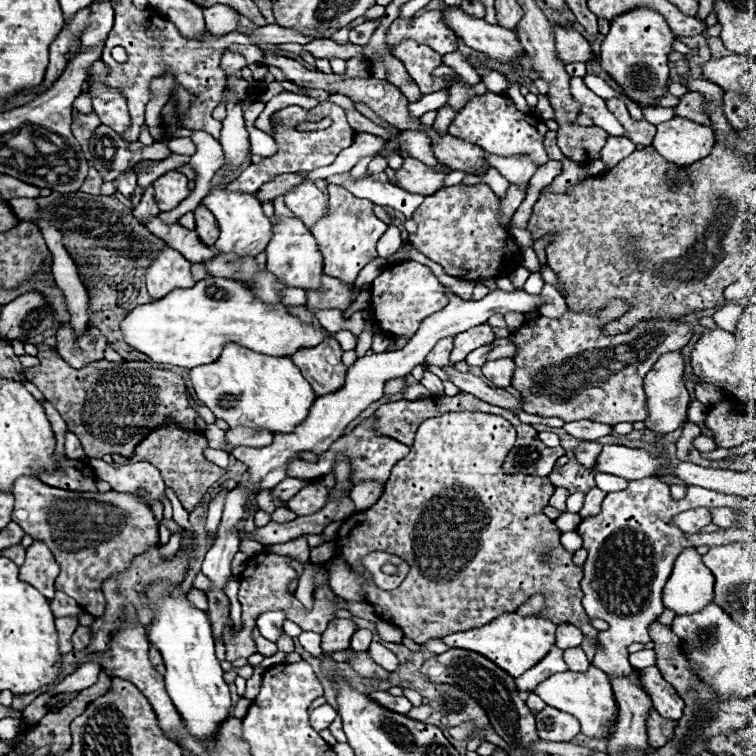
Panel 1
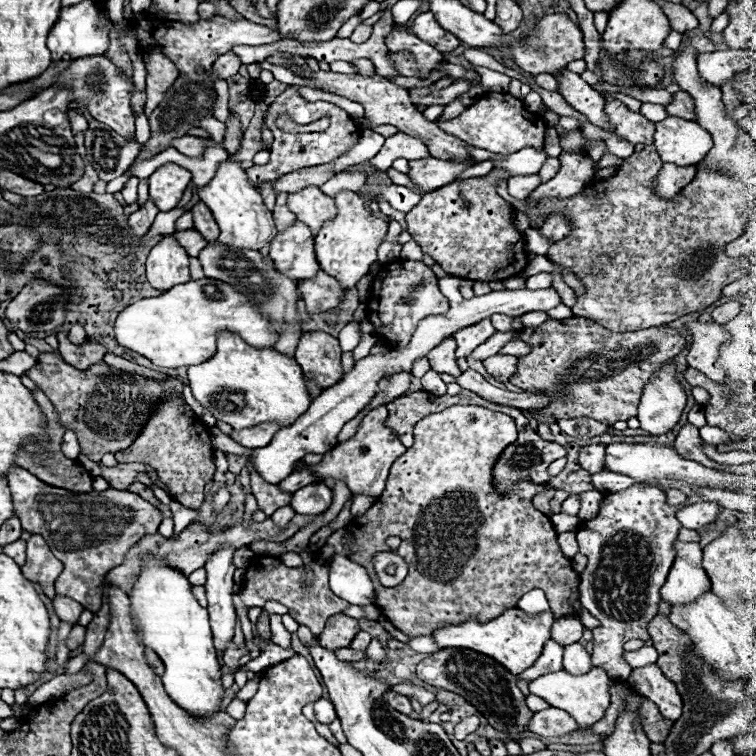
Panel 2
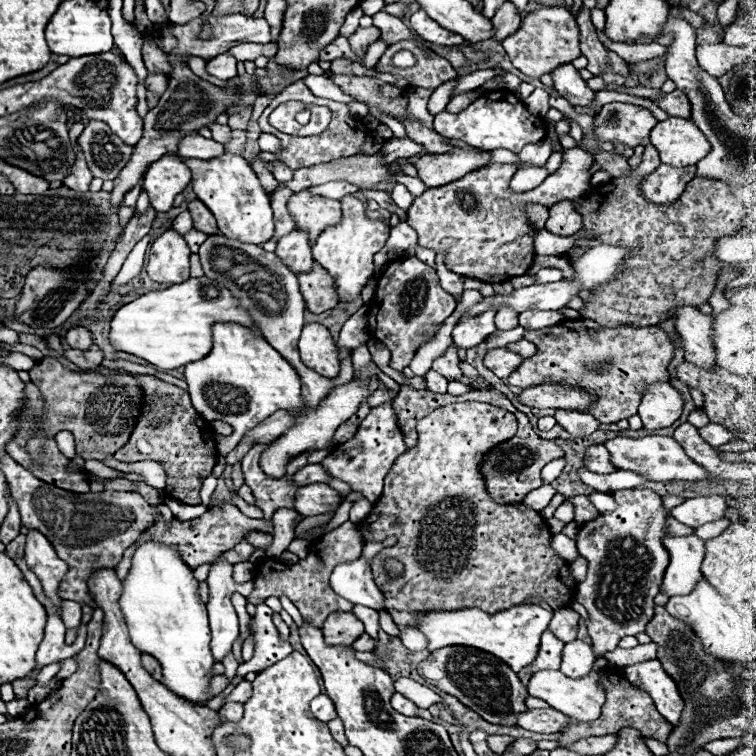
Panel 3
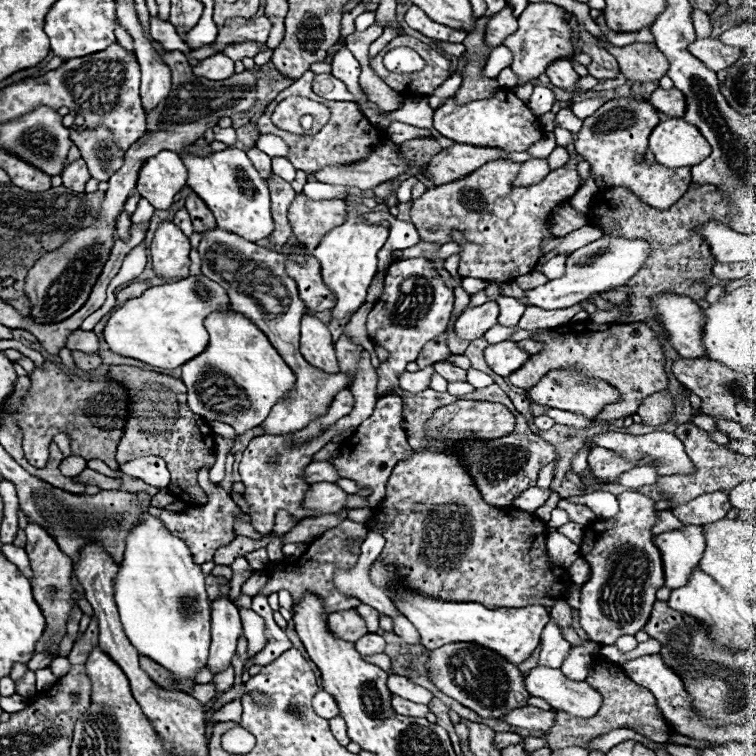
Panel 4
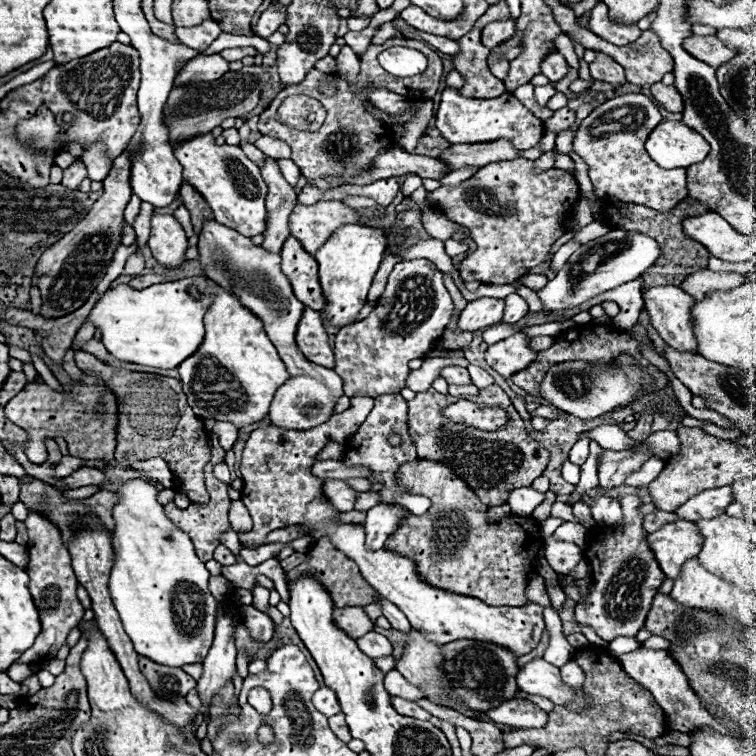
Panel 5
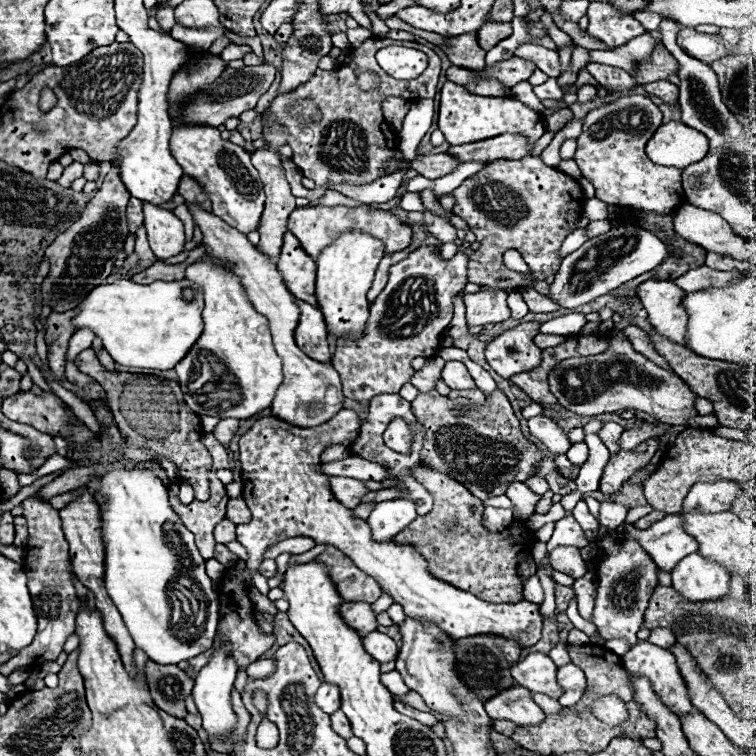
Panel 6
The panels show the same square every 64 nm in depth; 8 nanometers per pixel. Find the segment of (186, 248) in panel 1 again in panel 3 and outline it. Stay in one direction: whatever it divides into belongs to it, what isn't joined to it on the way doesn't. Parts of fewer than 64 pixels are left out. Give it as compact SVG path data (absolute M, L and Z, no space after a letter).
M190 230L188 234L184 234L184 240L186 240L186 244L190 246L190 252L196 254L198 248L202 246L202 242L206 240L206 234L202 234L202 232L198 232L198 230Z

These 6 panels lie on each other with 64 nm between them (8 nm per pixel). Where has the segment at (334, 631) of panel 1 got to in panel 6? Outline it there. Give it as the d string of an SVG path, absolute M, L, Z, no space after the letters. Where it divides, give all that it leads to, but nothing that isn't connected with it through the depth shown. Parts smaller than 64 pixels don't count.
M348 602L342 604L342 608L338 610L342 620L346 620L346 624L350 624L350 628L354 628L360 636L366 636L366 632L372 632L378 628L376 616L370 610L370 604L366 602Z

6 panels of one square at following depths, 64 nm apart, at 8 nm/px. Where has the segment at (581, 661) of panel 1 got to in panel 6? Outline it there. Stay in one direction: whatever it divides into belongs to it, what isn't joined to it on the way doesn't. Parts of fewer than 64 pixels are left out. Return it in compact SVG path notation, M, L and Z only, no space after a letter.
M566 664L558 668L558 684L564 690L564 694L559 698L560 704L564 707L571 707L582 697L586 688L586 677L578 666Z

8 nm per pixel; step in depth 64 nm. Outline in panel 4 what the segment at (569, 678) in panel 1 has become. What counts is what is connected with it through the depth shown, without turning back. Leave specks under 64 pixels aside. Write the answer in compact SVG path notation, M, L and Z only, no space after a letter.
M536 666L528 672L526 690L530 696L544 698L554 710L568 712L570 716L590 718L602 704L602 694L586 682L572 682L558 668Z

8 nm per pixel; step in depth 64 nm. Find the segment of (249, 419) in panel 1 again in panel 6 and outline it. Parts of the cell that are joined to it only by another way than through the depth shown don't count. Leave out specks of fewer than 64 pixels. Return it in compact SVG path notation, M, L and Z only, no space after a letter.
M198 262L186 268L186 278L204 290L204 332L192 350L176 364L178 382L186 404L200 416L252 418L270 408L276 388L282 384L282 360L278 358L268 320L248 302L240 280L224 266Z

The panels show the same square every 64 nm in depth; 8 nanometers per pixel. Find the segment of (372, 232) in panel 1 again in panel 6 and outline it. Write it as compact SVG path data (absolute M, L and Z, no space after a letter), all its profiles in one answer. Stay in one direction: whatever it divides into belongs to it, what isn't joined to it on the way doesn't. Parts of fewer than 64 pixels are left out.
M350 230L344 232L334 244L326 246L316 264L318 264L318 278L316 278L316 294L318 294L318 304L324 314L328 330L340 338L340 336L360 336L362 328L368 320L368 300L366 292L372 286L374 272L378 268L378 262L384 256L384 244L382 240Z

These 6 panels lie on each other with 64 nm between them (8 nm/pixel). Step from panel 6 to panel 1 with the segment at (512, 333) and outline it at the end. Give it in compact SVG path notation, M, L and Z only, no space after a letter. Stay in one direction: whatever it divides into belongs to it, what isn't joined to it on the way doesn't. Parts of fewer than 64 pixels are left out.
M512 358L492 360L492 362L486 362L486 364L482 366L484 378L486 378L494 388L506 388L506 386L510 386L512 372L514 372L514 362L512 362Z

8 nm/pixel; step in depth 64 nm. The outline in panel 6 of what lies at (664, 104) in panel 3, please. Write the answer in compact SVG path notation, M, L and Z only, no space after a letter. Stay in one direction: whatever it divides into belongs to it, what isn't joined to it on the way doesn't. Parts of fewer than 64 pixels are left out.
M658 80L658 82L650 82L650 84L644 84L646 92L652 94L652 96L658 96L664 104L668 106L678 106L678 86L676 84L670 84L666 80Z

